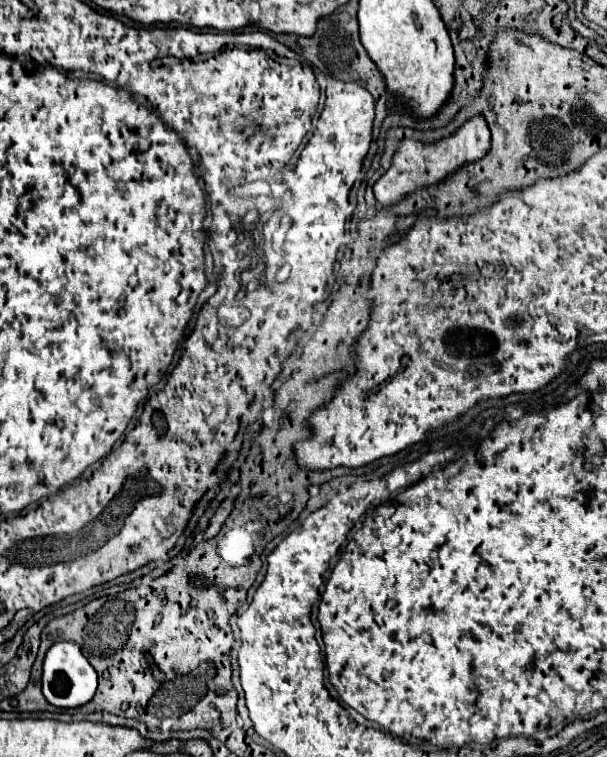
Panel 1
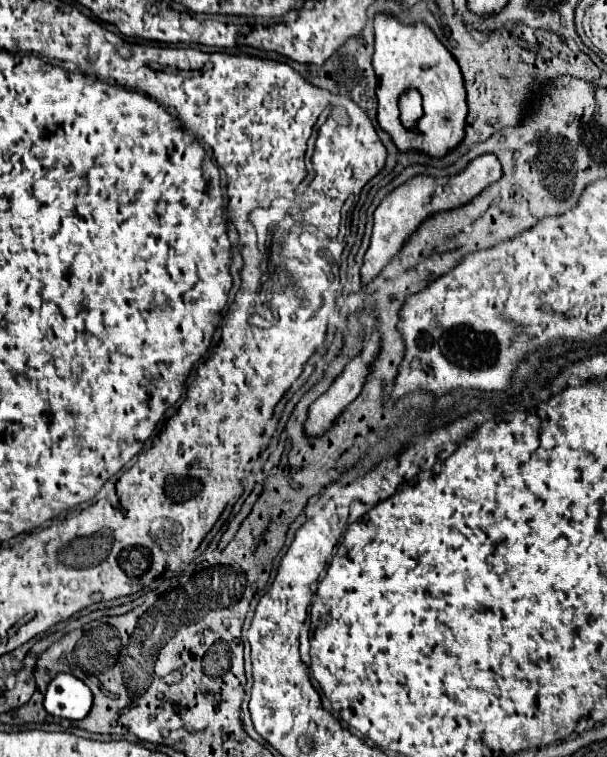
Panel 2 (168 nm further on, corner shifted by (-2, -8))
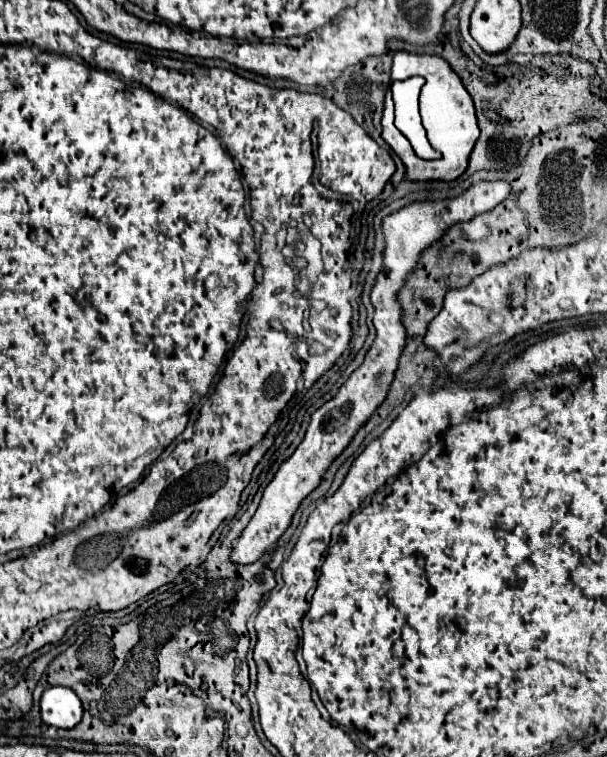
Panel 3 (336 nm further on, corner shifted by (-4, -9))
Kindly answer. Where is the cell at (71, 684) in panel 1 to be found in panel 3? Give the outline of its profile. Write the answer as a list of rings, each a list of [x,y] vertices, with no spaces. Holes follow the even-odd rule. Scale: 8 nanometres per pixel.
[[[49,688],[41,696],[41,720],[55,728],[73,728],[83,714],[81,700],[69,688]]]

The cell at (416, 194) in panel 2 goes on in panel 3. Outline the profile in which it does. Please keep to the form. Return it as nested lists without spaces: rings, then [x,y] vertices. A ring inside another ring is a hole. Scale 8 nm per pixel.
[[[477,182],[473,184],[463,196],[453,200],[441,202],[413,202],[399,212],[389,214],[383,220],[383,234],[385,234],[385,254],[383,254],[383,270],[377,276],[377,284],[371,292],[371,302],[375,306],[373,324],[377,328],[377,338],[371,350],[365,356],[365,362],[351,374],[351,378],[341,386],[337,396],[325,402],[319,410],[313,412],[305,440],[293,452],[293,456],[283,462],[265,488],[261,504],[253,514],[247,528],[241,532],[239,540],[233,544],[233,552],[229,556],[235,564],[253,564],[269,552],[283,532],[291,526],[291,518],[299,504],[319,486],[323,474],[329,470],[333,460],[349,446],[353,436],[367,424],[371,414],[385,402],[391,382],[395,378],[399,356],[405,348],[405,326],[403,326],[403,308],[397,300],[399,290],[405,286],[407,276],[419,266],[421,254],[433,244],[443,238],[443,234],[457,222],[469,222],[477,214],[493,210],[509,196],[511,188],[507,182]]]

